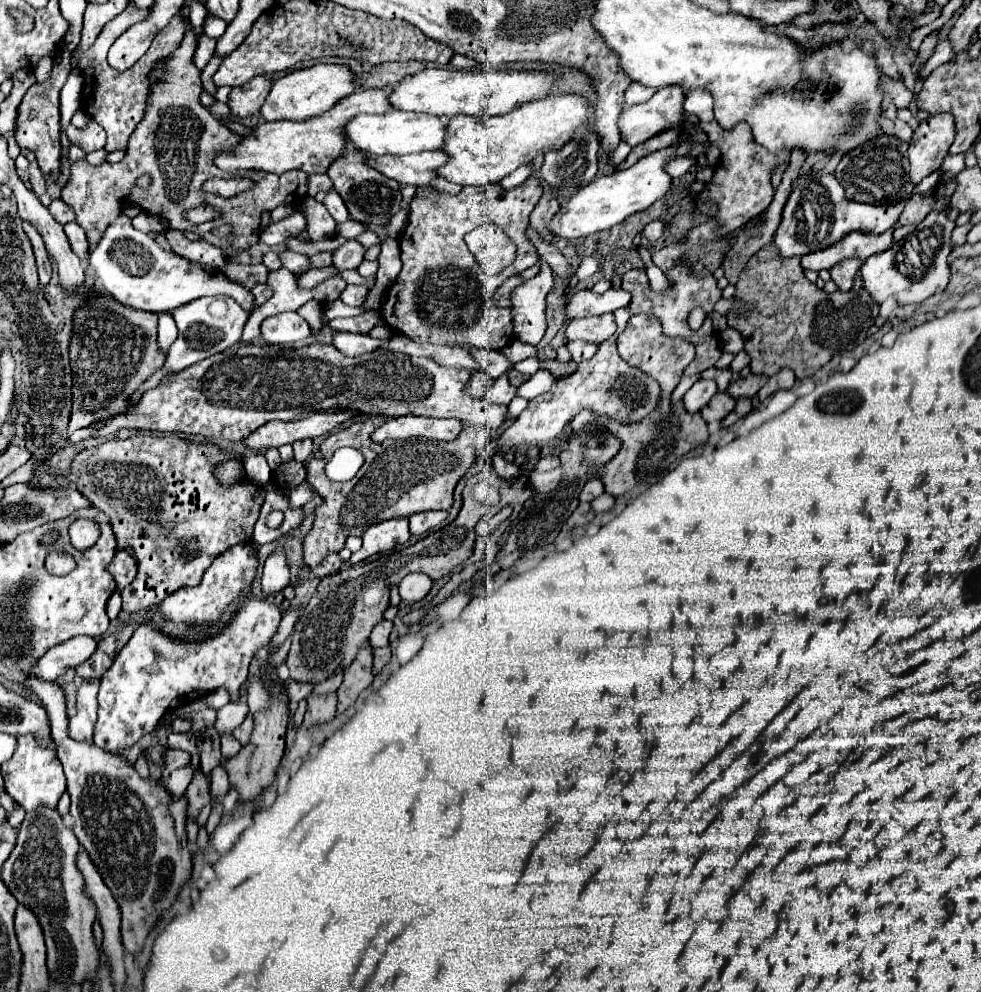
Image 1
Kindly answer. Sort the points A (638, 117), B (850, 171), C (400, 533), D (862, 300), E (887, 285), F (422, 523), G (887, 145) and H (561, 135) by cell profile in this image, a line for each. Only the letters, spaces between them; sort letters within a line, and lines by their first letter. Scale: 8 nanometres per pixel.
A
B G
C
D
E
F
H

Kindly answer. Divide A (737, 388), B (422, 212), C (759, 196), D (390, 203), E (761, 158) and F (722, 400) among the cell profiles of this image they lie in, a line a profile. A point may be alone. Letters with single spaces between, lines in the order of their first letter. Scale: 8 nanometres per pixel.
A
B
C E
D
F

